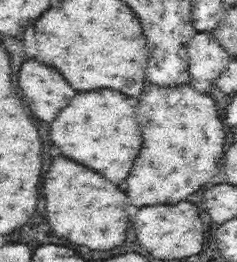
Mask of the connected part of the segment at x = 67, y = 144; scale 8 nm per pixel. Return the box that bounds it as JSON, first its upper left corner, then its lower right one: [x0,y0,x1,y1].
[50,89,142,181]

